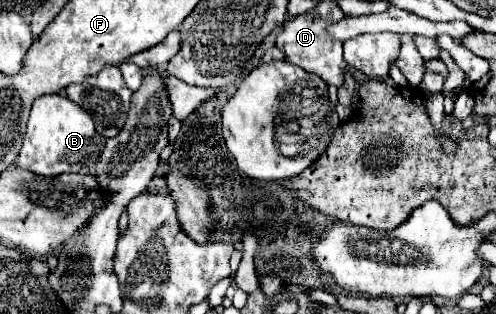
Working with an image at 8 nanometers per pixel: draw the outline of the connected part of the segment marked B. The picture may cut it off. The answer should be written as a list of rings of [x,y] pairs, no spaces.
[[[42,95],[34,101],[24,143],[16,165],[42,177],[58,177],[68,171],[86,173],[102,153],[104,137],[96,133],[92,117],[66,95]]]

